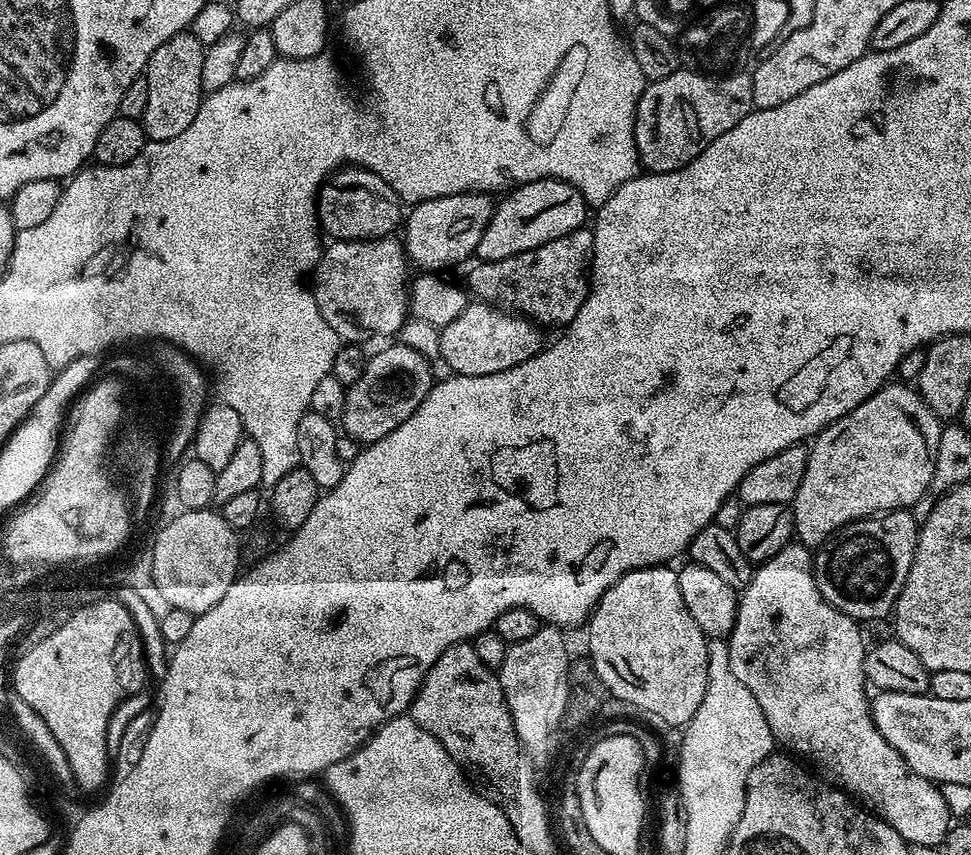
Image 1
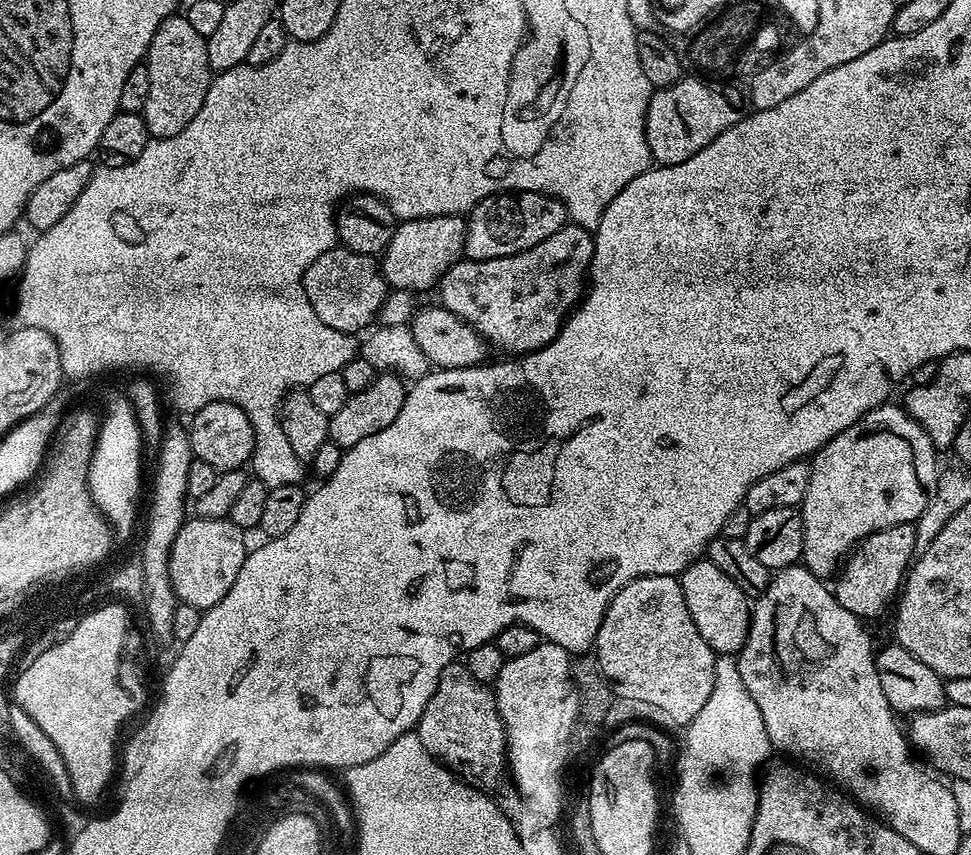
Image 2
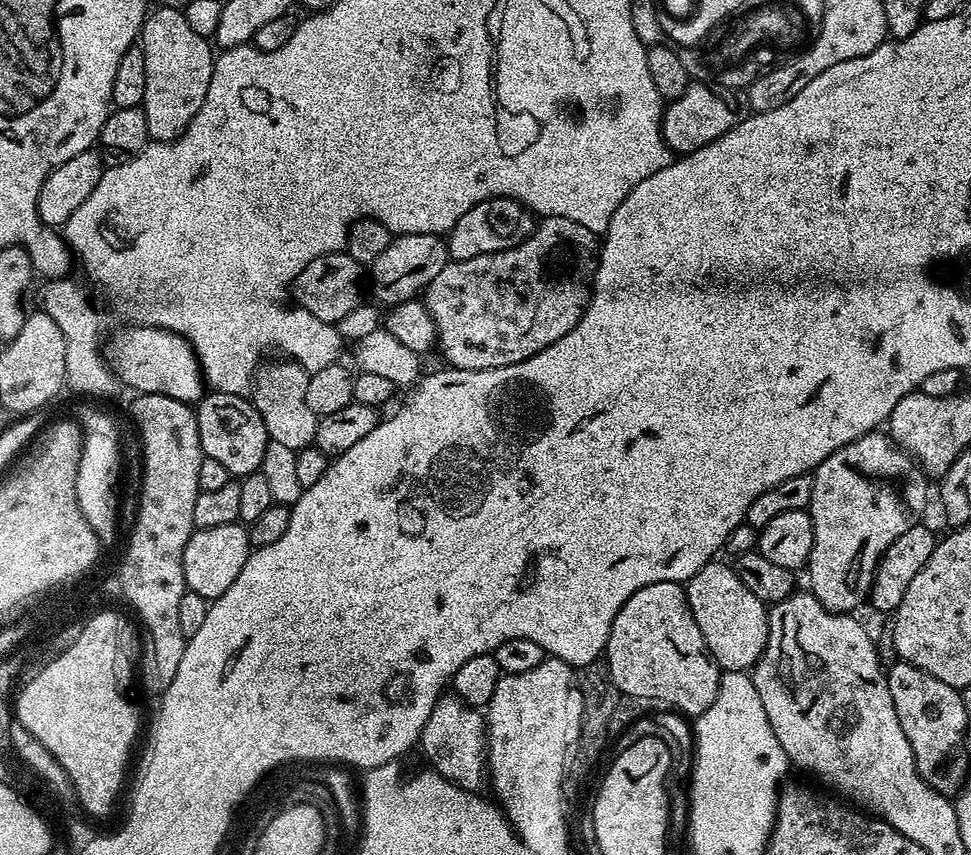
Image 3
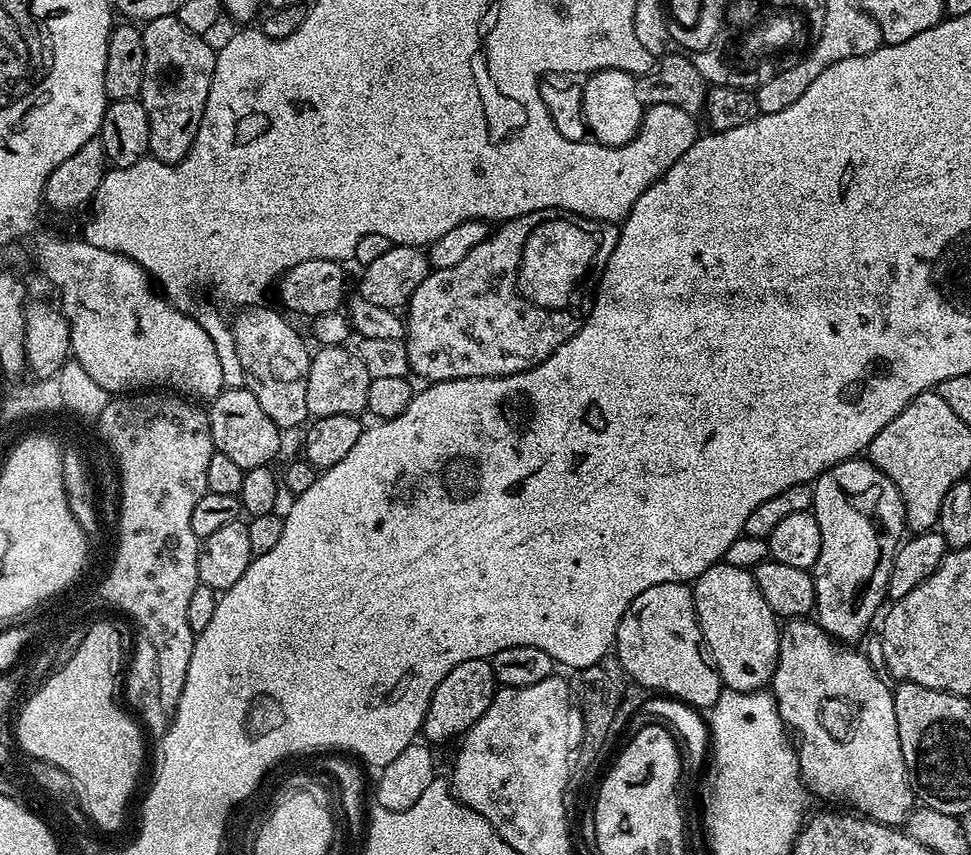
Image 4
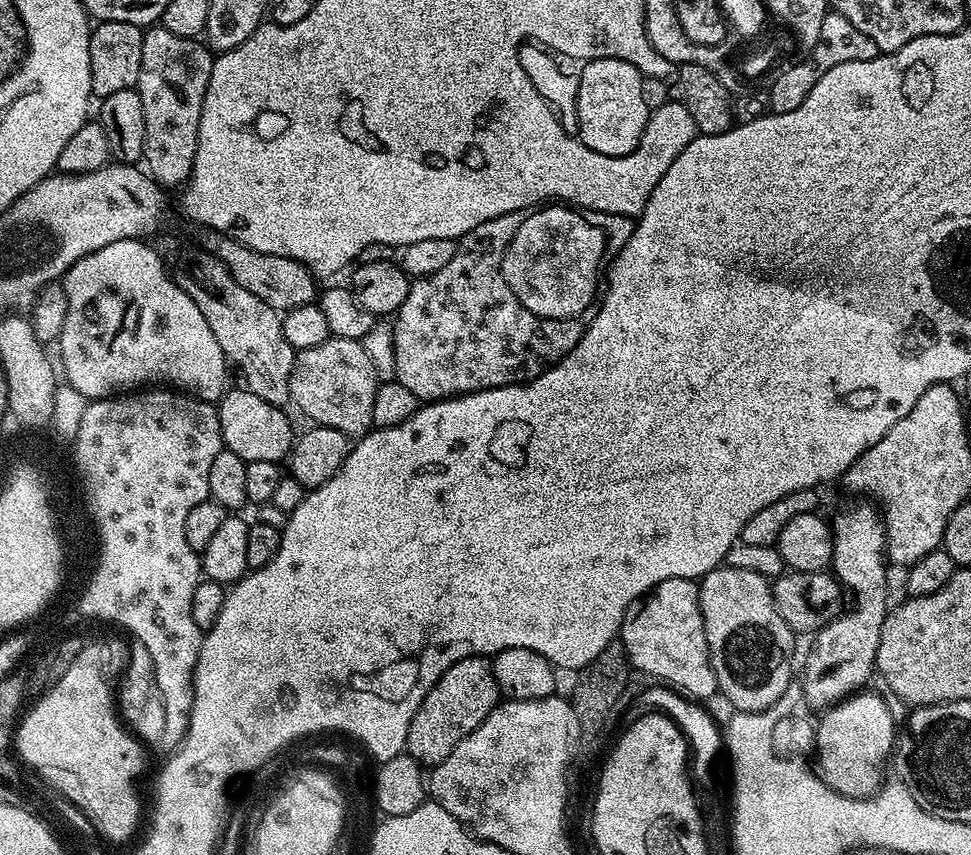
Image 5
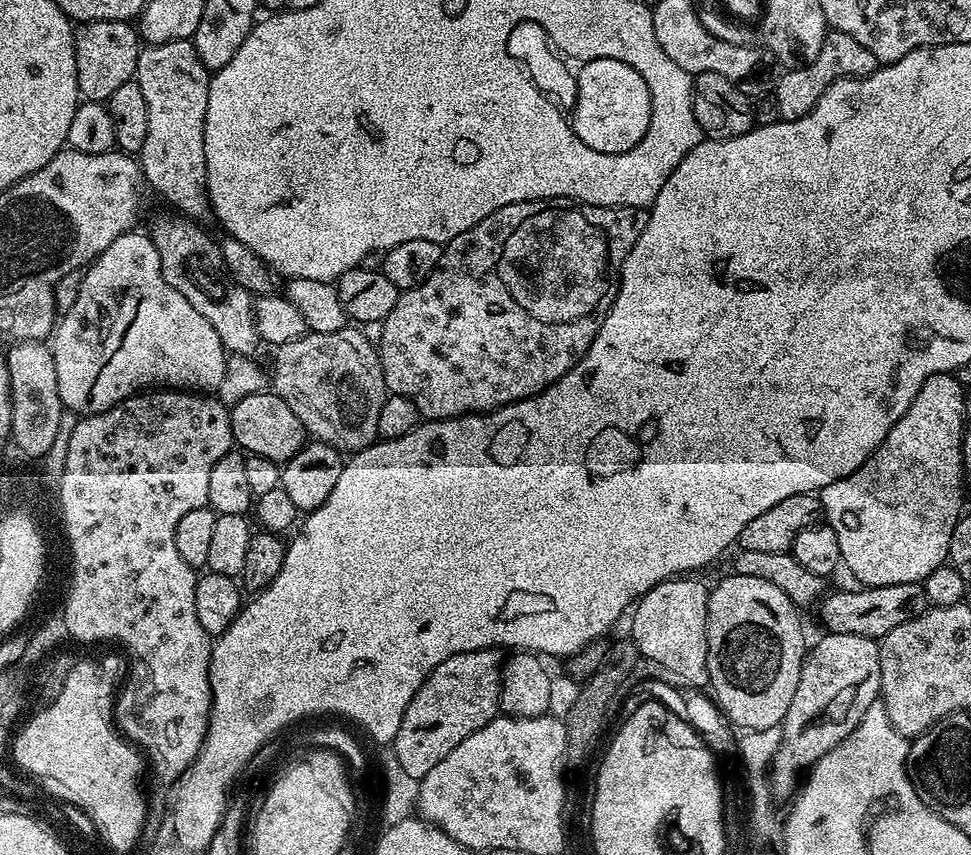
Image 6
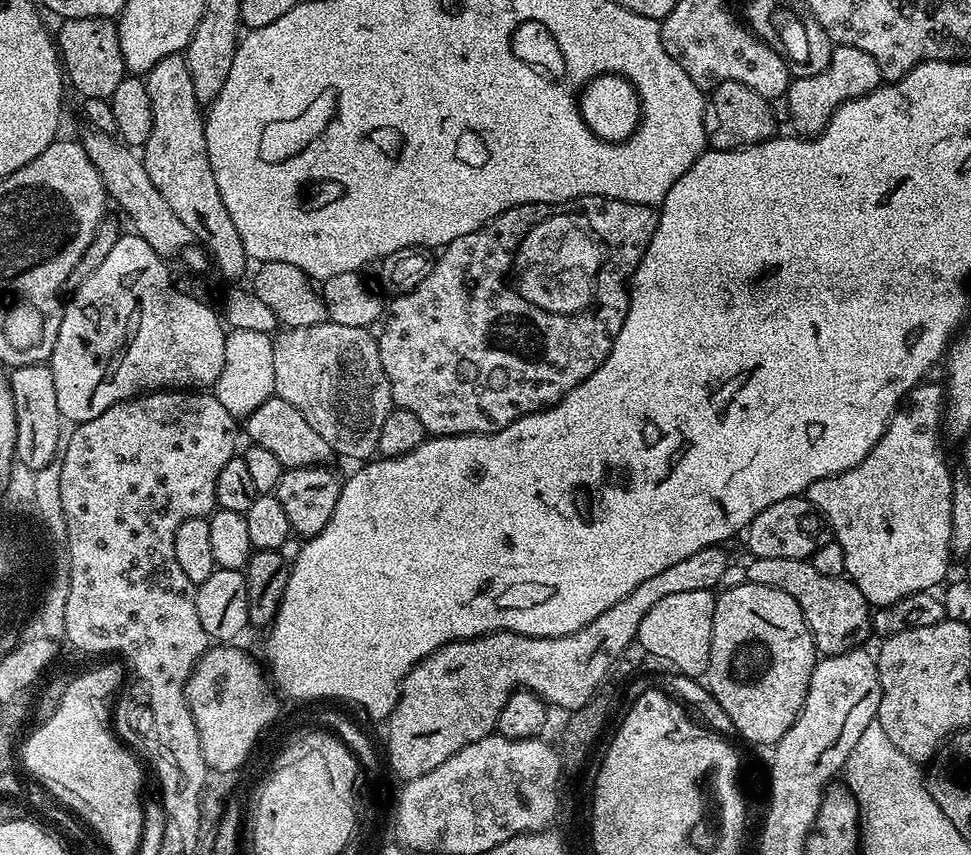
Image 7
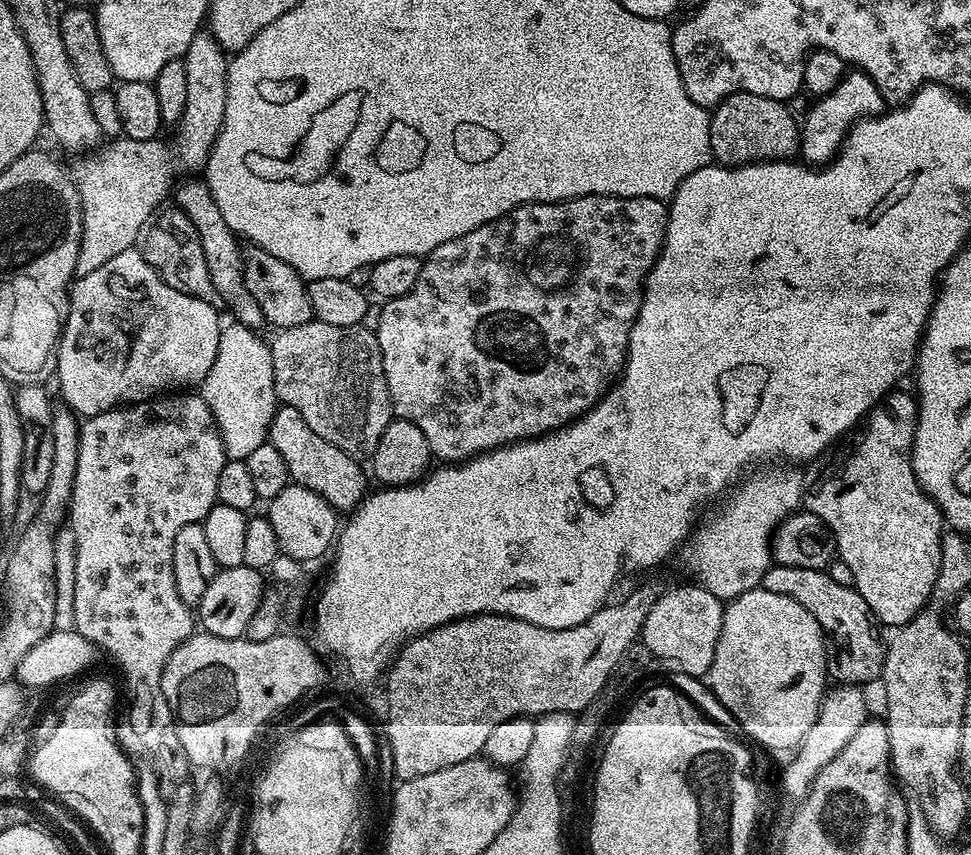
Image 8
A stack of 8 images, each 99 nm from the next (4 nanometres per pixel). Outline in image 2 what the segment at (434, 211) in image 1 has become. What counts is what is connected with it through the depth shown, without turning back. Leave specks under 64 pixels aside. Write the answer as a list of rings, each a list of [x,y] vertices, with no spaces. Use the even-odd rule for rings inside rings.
[[[435,216],[417,220],[399,221],[394,238],[384,247],[379,261],[380,271],[389,289],[401,288],[407,292],[423,294],[427,288],[435,289],[450,266],[464,256],[464,216]]]

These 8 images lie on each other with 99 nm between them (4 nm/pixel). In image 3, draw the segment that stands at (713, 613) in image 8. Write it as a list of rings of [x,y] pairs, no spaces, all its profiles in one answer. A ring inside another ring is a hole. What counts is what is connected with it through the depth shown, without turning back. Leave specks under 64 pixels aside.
[[[654,582],[650,586],[642,586],[642,590],[635,592],[624,603],[622,610],[618,610],[618,614],[614,618],[614,626],[610,626],[610,638],[608,639],[606,649],[606,667],[610,678],[614,682],[614,686],[624,696],[633,696],[634,698],[649,697],[655,700],[657,705],[667,706],[669,709],[675,710],[677,713],[683,714],[688,718],[701,716],[706,710],[710,710],[710,706],[720,689],[720,678],[722,675],[721,669],[716,667],[716,661],[708,655],[708,649],[704,647],[702,630],[698,630],[698,622],[688,605],[688,593],[685,585],[683,583],[675,584],[674,582]]]

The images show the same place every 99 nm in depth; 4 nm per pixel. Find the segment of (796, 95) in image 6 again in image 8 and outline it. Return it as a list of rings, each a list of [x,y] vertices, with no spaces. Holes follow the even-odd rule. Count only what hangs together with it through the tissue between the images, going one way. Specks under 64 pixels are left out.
[[[863,70],[845,71],[842,82],[832,92],[819,97],[815,103],[816,105],[805,114],[804,120],[802,116],[800,124],[799,155],[812,166],[823,166],[836,158],[857,120],[883,116],[886,111],[886,102],[878,86],[874,86],[874,82]]]

